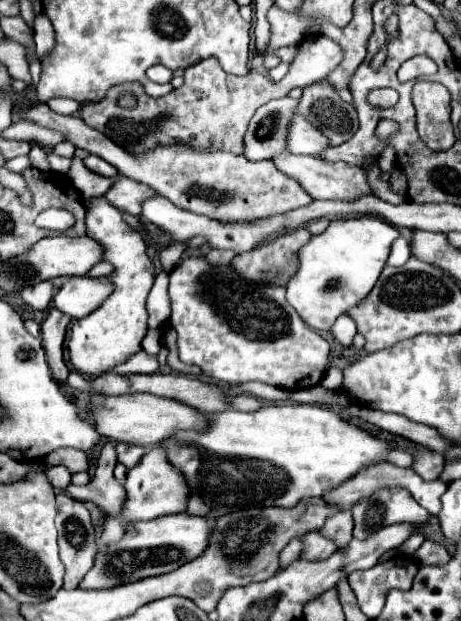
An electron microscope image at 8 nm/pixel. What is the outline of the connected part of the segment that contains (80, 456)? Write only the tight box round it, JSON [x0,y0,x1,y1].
[44,449,90,473]

